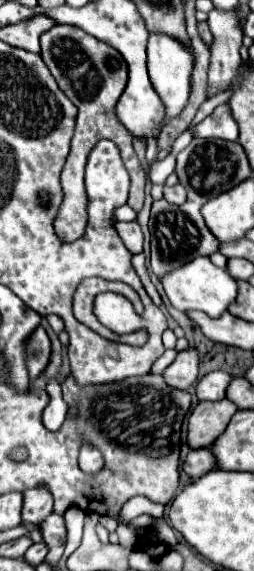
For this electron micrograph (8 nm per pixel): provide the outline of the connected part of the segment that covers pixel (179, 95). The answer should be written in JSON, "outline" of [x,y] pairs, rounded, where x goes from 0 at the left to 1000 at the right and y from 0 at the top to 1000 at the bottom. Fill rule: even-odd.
{"outline":[[[591,61],[583,68],[583,131],[598,152],[614,156],[630,177],[646,177],[646,212],[654,219],[669,208],[701,205],[717,191],[740,184],[748,159],[756,159],[756,100],[724,79],[661,61]]]}

